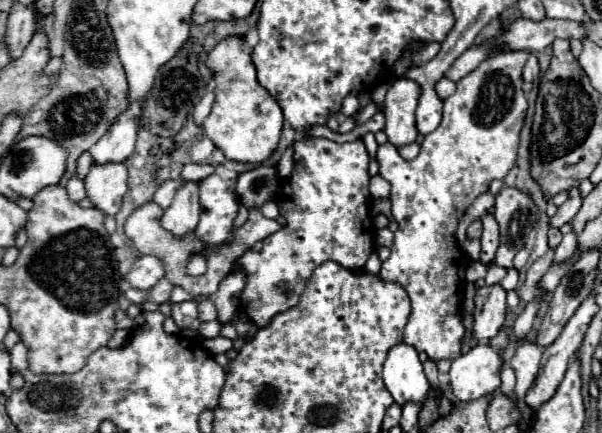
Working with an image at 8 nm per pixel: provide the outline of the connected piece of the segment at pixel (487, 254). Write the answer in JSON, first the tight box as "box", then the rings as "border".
{"box":[480,213,500,265],"border":[[[486,213],[482,219],[482,225],[484,225],[484,233],[482,233],[482,255],[480,255],[480,261],[490,265],[492,259],[494,259],[494,253],[498,249],[498,237],[500,237],[500,231],[498,231],[498,225],[496,225],[496,219],[492,213]]]}

